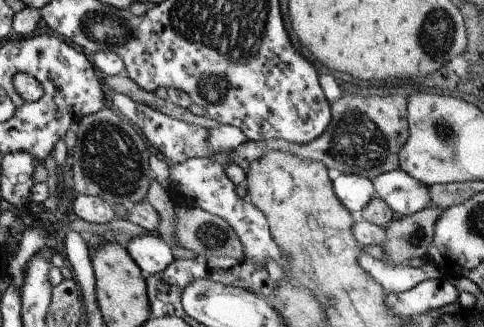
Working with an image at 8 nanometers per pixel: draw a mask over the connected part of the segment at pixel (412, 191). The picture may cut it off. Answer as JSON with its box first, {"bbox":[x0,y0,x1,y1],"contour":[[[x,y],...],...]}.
{"bbox":[371,169,430,217],"contour":[[[401,169],[392,170],[371,181],[377,198],[392,210],[395,217],[406,217],[430,206],[427,188]]]}

